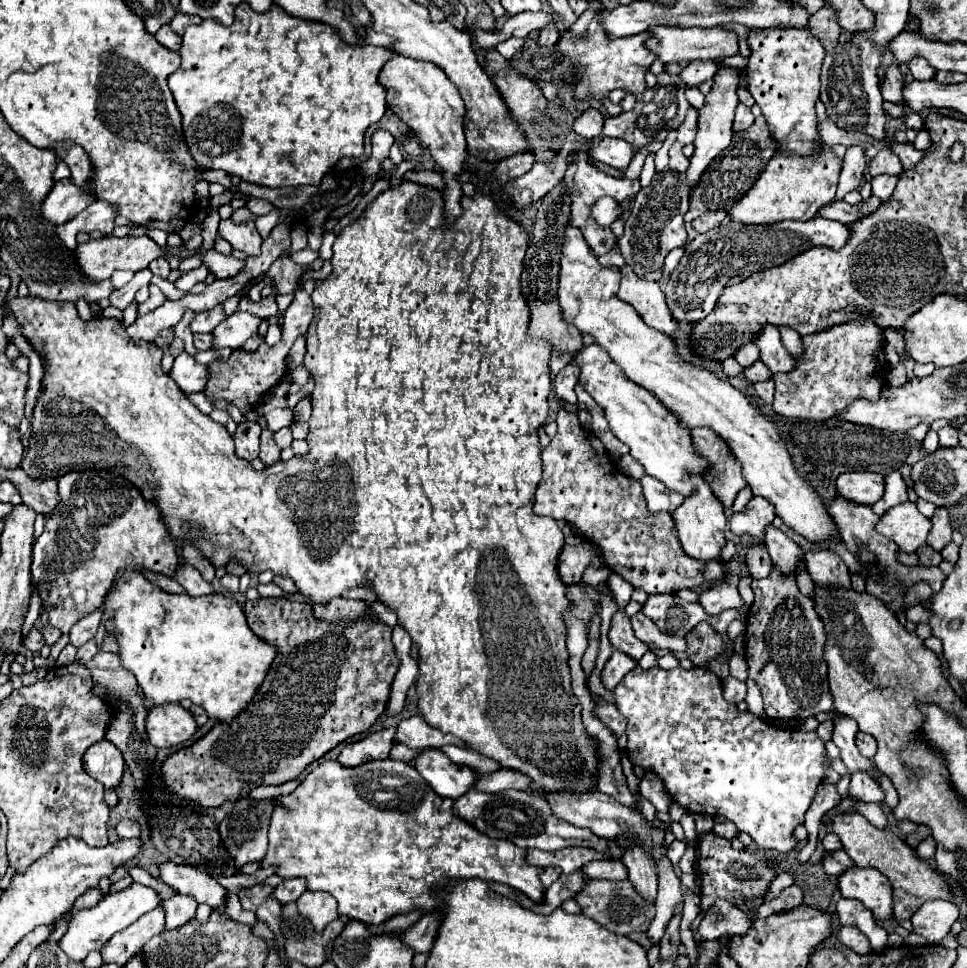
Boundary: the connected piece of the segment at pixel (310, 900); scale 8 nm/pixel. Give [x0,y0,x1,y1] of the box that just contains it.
[297,892,339,932]

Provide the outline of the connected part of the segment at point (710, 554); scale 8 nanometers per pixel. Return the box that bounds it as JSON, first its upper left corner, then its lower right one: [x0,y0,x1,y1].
[671,480,727,580]

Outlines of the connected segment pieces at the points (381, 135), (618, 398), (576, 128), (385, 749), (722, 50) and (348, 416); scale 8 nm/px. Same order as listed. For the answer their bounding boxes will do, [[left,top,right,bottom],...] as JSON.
[[371,130,395,162],[571,344,709,496],[571,108,605,138],[337,726,397,768],[647,26,739,62],[5,182,597,792]]

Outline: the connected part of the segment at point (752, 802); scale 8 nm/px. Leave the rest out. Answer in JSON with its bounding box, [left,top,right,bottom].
[615,666,829,852]

